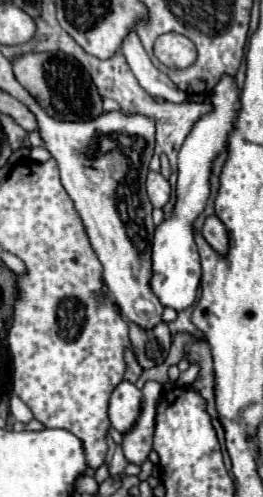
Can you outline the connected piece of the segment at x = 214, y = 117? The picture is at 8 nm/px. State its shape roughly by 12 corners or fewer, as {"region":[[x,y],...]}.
{"region":[[222,75],[178,153],[176,203],[154,233],[152,291],[194,305],[202,277],[194,221],[238,115]]}

